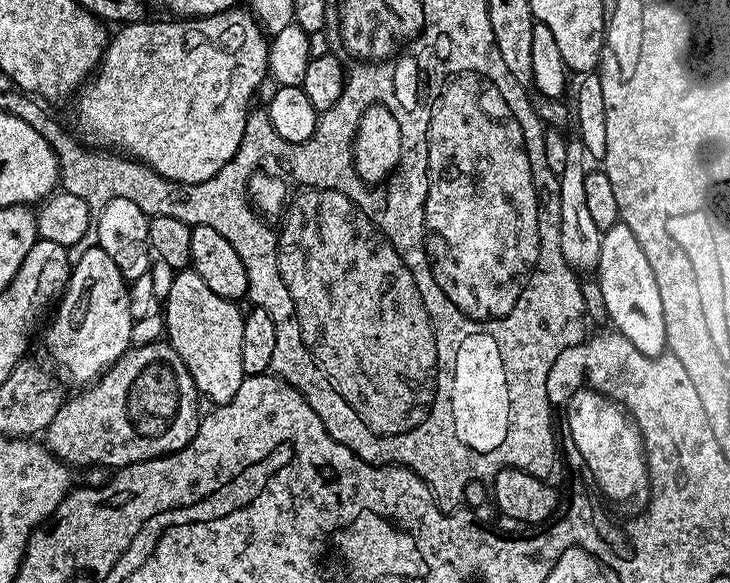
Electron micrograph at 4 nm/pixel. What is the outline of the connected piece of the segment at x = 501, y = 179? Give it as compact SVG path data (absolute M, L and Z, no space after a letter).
M464 76L464 80L456 80L448 92L444 92L444 104L436 104L436 116L432 116L432 168L440 164L440 184L432 182L432 195L430 208L428 208L428 224L432 230L431 252L435 261L437 280L444 285L452 299L460 304L461 312L472 313L474 316L489 316L496 318L507 313L512 307L512 302L519 291L520 280L523 280L524 273L535 260L540 246L538 236L538 202L536 201L536 187L532 181L532 171L528 169L528 160L524 160L524 148L520 148L520 141L523 140L521 130L516 128L516 121L508 116L508 108L504 108L504 100L496 96L496 88L488 88L484 80L476 80L476 76Z

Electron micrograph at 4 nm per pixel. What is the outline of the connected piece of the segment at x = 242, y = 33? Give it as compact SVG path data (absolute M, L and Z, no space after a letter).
M237 6L219 12L213 16L201 16L199 18L164 18L168 20L151 20L145 18L135 22L129 22L119 29L120 33L113 35L108 41L108 47L104 49L104 57L100 59L100 66L94 75L79 89L76 104L76 124L80 127L79 135L85 145L99 150L115 150L135 161L140 161L153 169L162 178L174 180L178 183L196 184L206 182L214 177L230 158L234 158L238 150L238 144L242 140L242 134L250 109L253 107L254 97L259 90L259 83L269 75L268 48L269 37L264 28L260 26L252 12Z

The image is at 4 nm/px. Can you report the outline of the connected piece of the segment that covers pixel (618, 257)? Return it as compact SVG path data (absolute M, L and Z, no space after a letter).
M621 220L601 235L596 279L602 286L609 321L615 331L620 332L644 357L663 355L667 349L665 311L662 310L654 270L650 270L642 246Z

